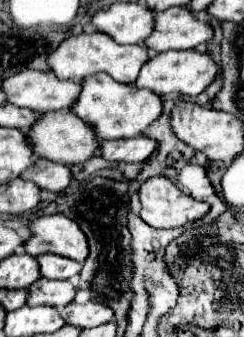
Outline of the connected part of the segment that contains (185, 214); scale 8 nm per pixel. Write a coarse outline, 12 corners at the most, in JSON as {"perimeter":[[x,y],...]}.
{"perimeter":[[167,177],[147,179],[139,217],[159,229],[183,227],[209,211]]}

